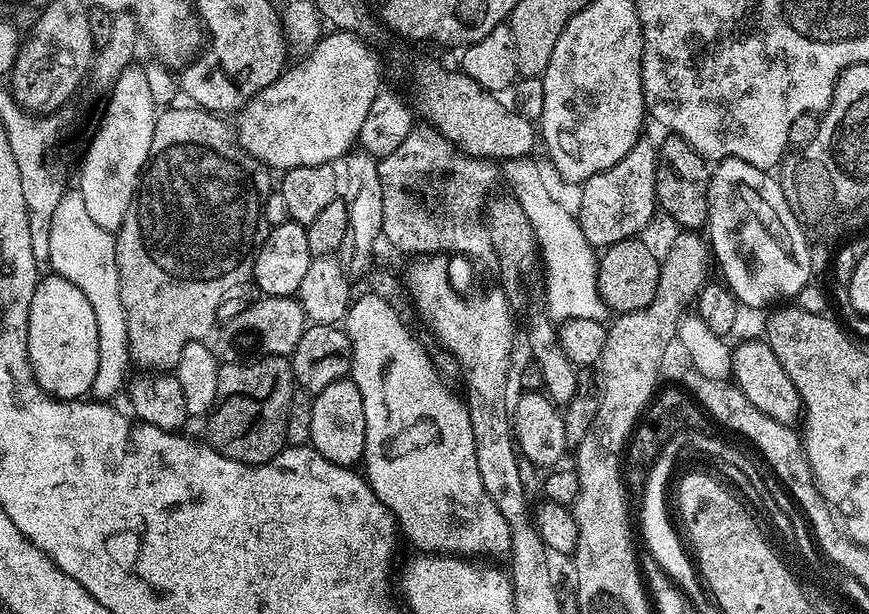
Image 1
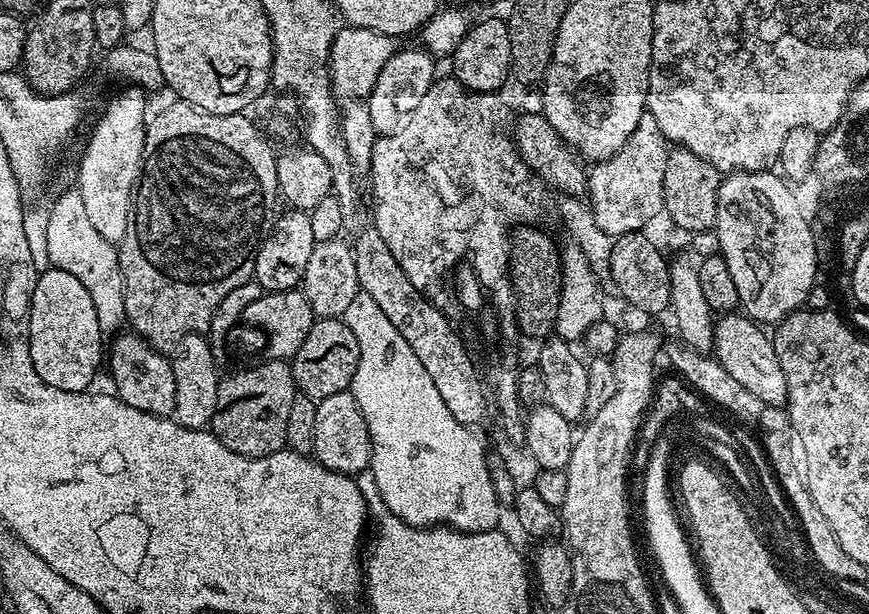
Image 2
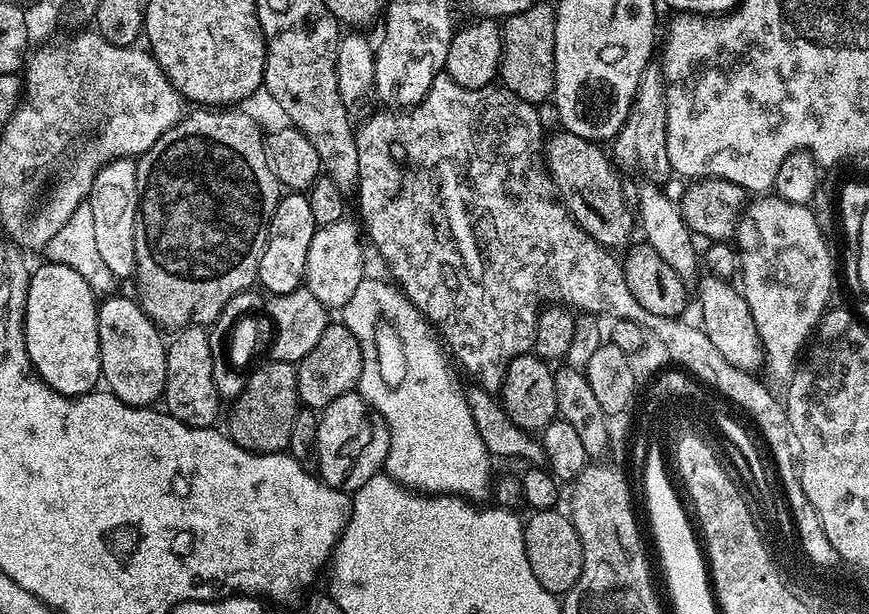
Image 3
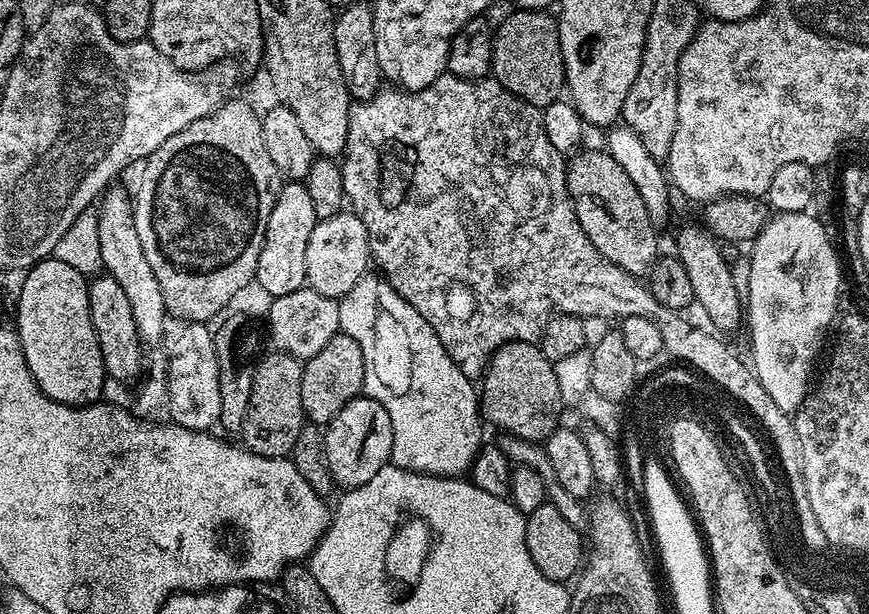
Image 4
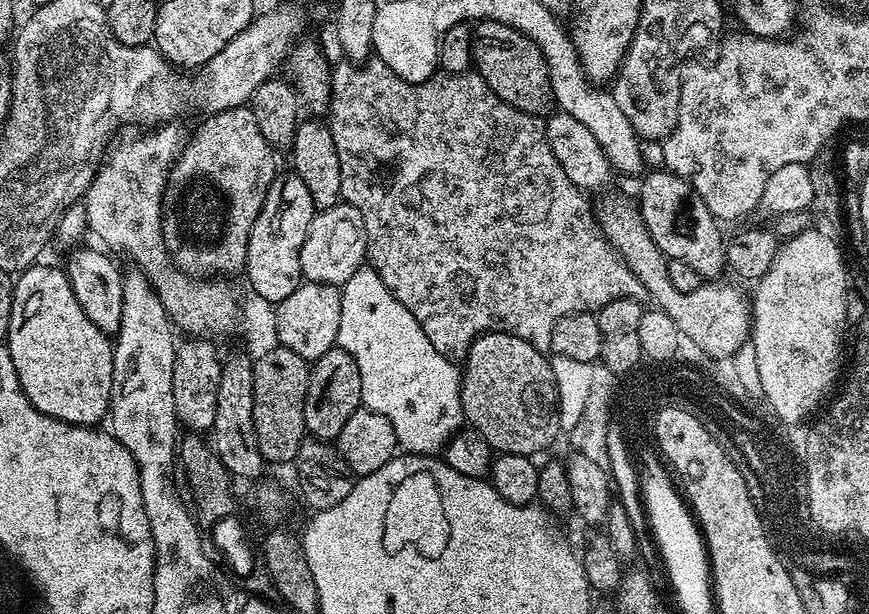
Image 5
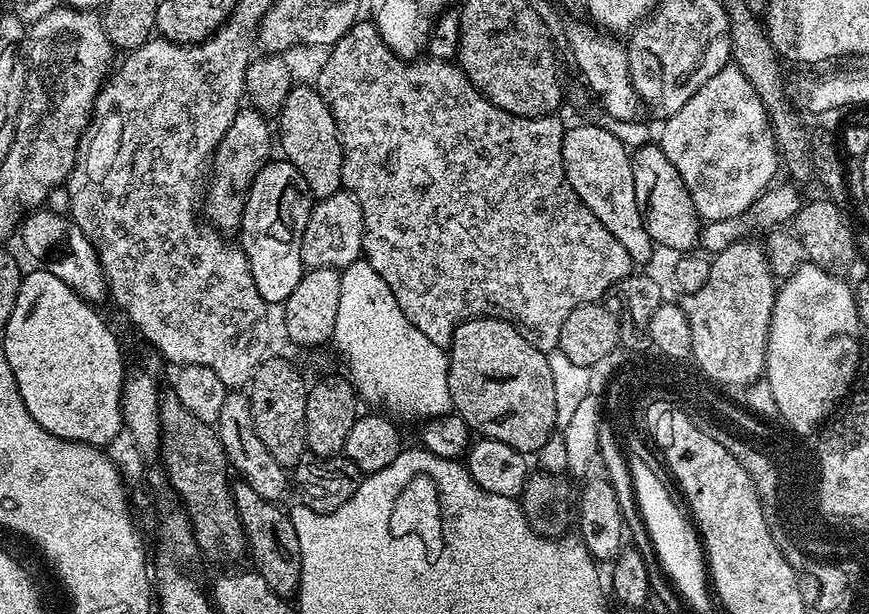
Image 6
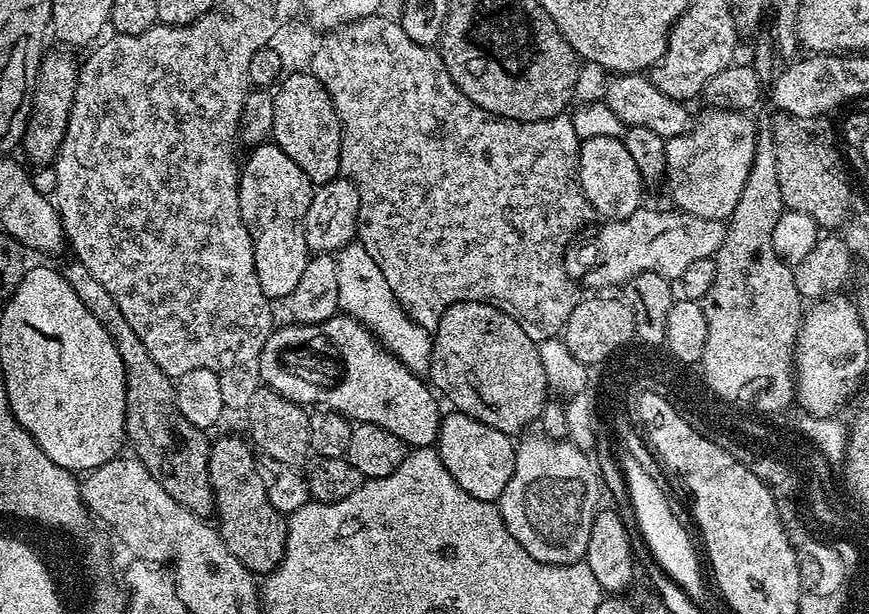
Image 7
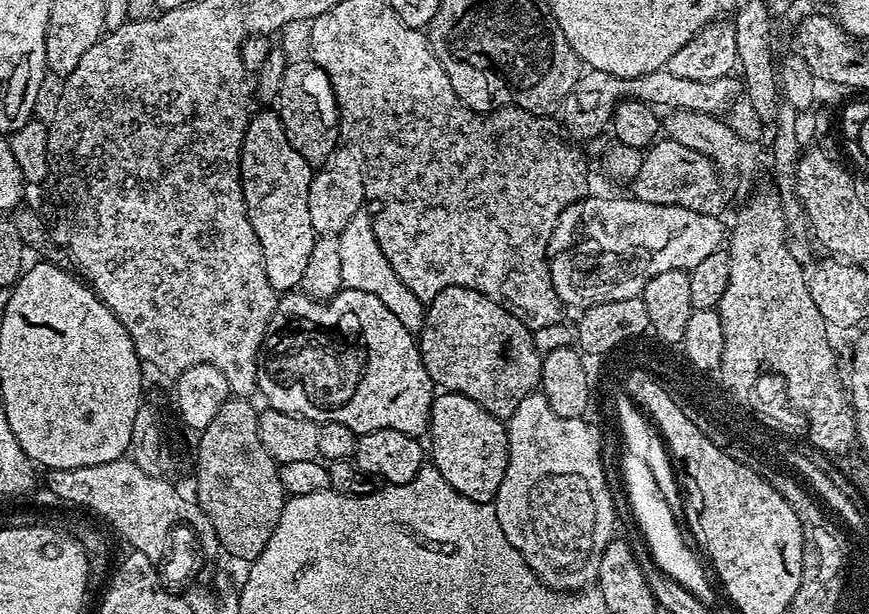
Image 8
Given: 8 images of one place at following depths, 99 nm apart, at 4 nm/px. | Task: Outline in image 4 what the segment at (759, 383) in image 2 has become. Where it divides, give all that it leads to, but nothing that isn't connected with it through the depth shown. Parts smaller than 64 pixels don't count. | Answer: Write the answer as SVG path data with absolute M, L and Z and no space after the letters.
M703 223L684 224L676 232L675 255L686 266L690 287L696 295L695 303L708 315L707 323L718 331L737 331L742 324L742 303L734 288L731 270L733 265L724 257L721 241L708 231Z

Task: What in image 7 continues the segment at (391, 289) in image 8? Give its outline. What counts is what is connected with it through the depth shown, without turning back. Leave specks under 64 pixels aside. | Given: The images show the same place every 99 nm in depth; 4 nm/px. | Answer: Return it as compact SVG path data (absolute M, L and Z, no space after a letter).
M359 242L347 244L336 256L338 266L339 311L360 321L392 355L397 356L408 369L417 374L427 373L432 357L432 338L429 329L415 324L394 298L394 290L382 278L378 262L366 254Z

